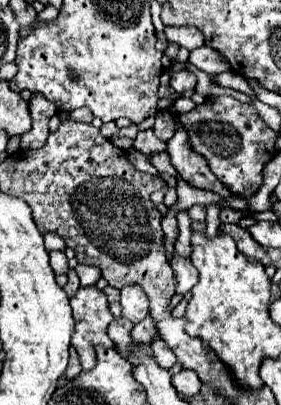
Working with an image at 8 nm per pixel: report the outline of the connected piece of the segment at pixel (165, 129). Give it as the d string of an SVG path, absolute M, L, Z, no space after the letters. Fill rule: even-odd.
M170 112L158 114L156 124L154 124L154 134L156 134L160 140L168 142L168 140L174 136L174 132L176 132L176 128L174 128L174 118L172 118L172 114L170 114Z

